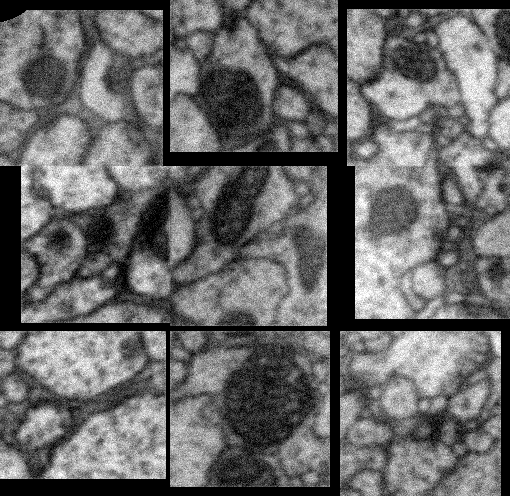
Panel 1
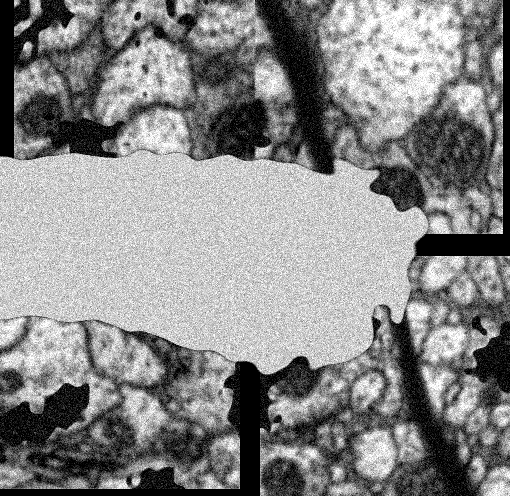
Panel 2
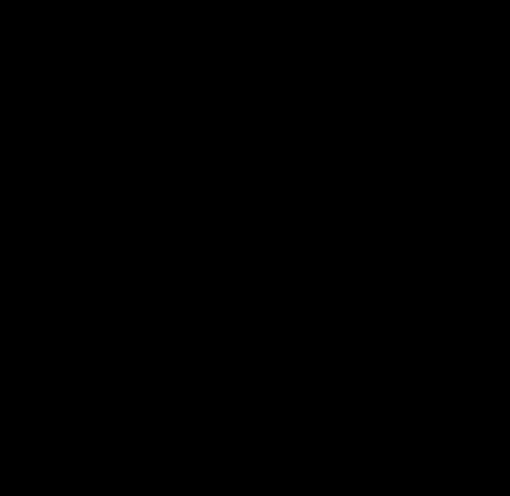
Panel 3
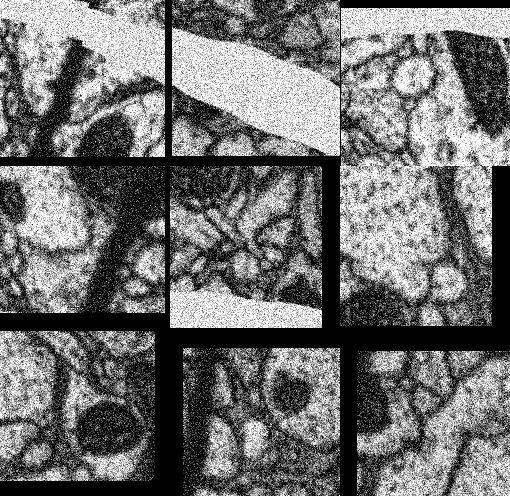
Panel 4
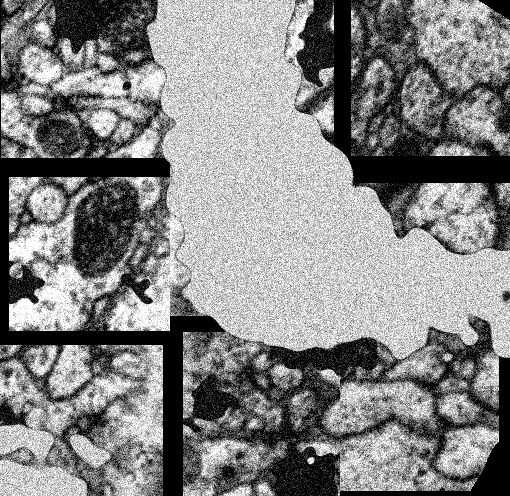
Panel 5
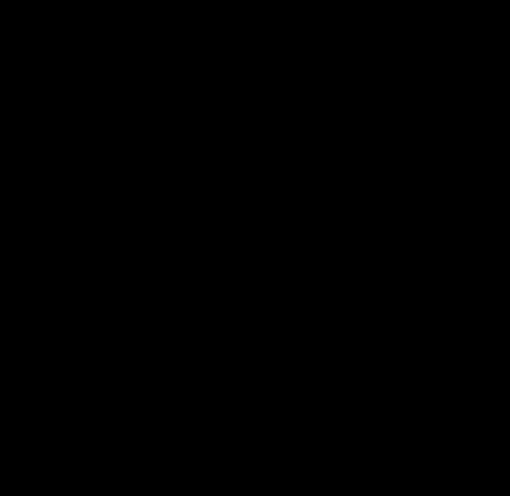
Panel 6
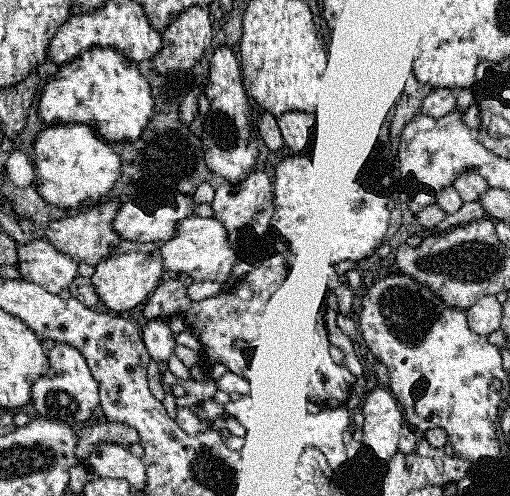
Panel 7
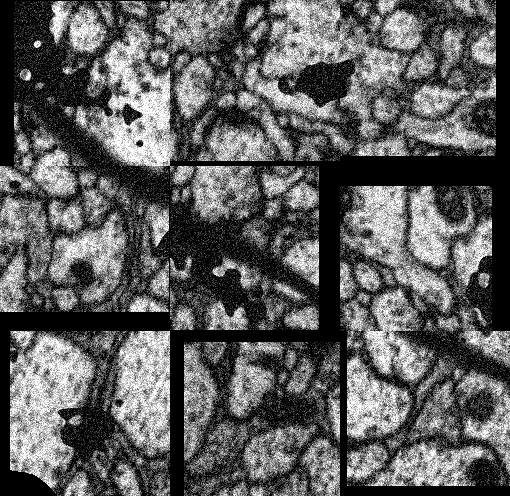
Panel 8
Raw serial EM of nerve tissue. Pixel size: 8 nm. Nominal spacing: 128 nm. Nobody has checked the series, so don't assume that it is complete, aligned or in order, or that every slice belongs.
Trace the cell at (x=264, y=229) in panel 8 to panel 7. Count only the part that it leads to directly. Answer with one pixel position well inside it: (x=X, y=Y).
(x=197, y=249)

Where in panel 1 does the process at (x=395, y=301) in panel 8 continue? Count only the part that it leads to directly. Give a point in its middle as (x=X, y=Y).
(x=130, y=32)

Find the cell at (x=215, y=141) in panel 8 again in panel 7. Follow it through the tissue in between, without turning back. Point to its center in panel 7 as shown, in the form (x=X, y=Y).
(x=250, y=311)

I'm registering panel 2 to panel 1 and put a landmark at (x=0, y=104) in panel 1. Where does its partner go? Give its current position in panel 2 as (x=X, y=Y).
(x=57, y=58)

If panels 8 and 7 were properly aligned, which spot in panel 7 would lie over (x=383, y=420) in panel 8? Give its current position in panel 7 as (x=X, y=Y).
(x=67, y=85)

